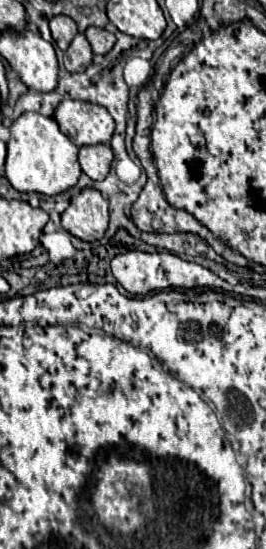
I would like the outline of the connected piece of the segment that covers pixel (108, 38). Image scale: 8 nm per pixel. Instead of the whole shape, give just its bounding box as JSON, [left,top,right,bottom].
[85,28,115,54]

